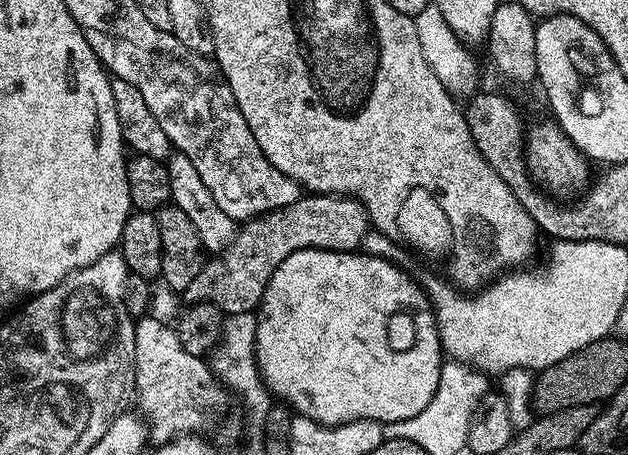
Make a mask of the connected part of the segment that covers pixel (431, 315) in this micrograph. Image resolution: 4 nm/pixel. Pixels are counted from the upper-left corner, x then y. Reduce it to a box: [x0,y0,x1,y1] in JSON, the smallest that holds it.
[255,249,443,427]

